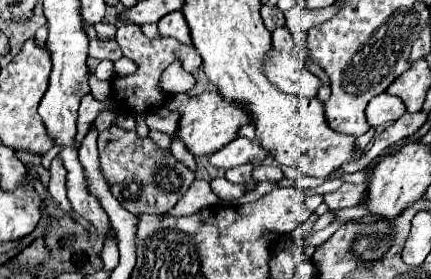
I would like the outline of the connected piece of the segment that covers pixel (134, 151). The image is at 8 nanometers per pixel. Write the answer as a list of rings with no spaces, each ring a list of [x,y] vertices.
[[[110,127],[98,135],[100,167],[110,183],[112,195],[122,207],[134,215],[162,215],[170,211],[194,181],[194,171],[174,159],[170,151],[162,151],[150,137],[142,139],[136,131]]]

